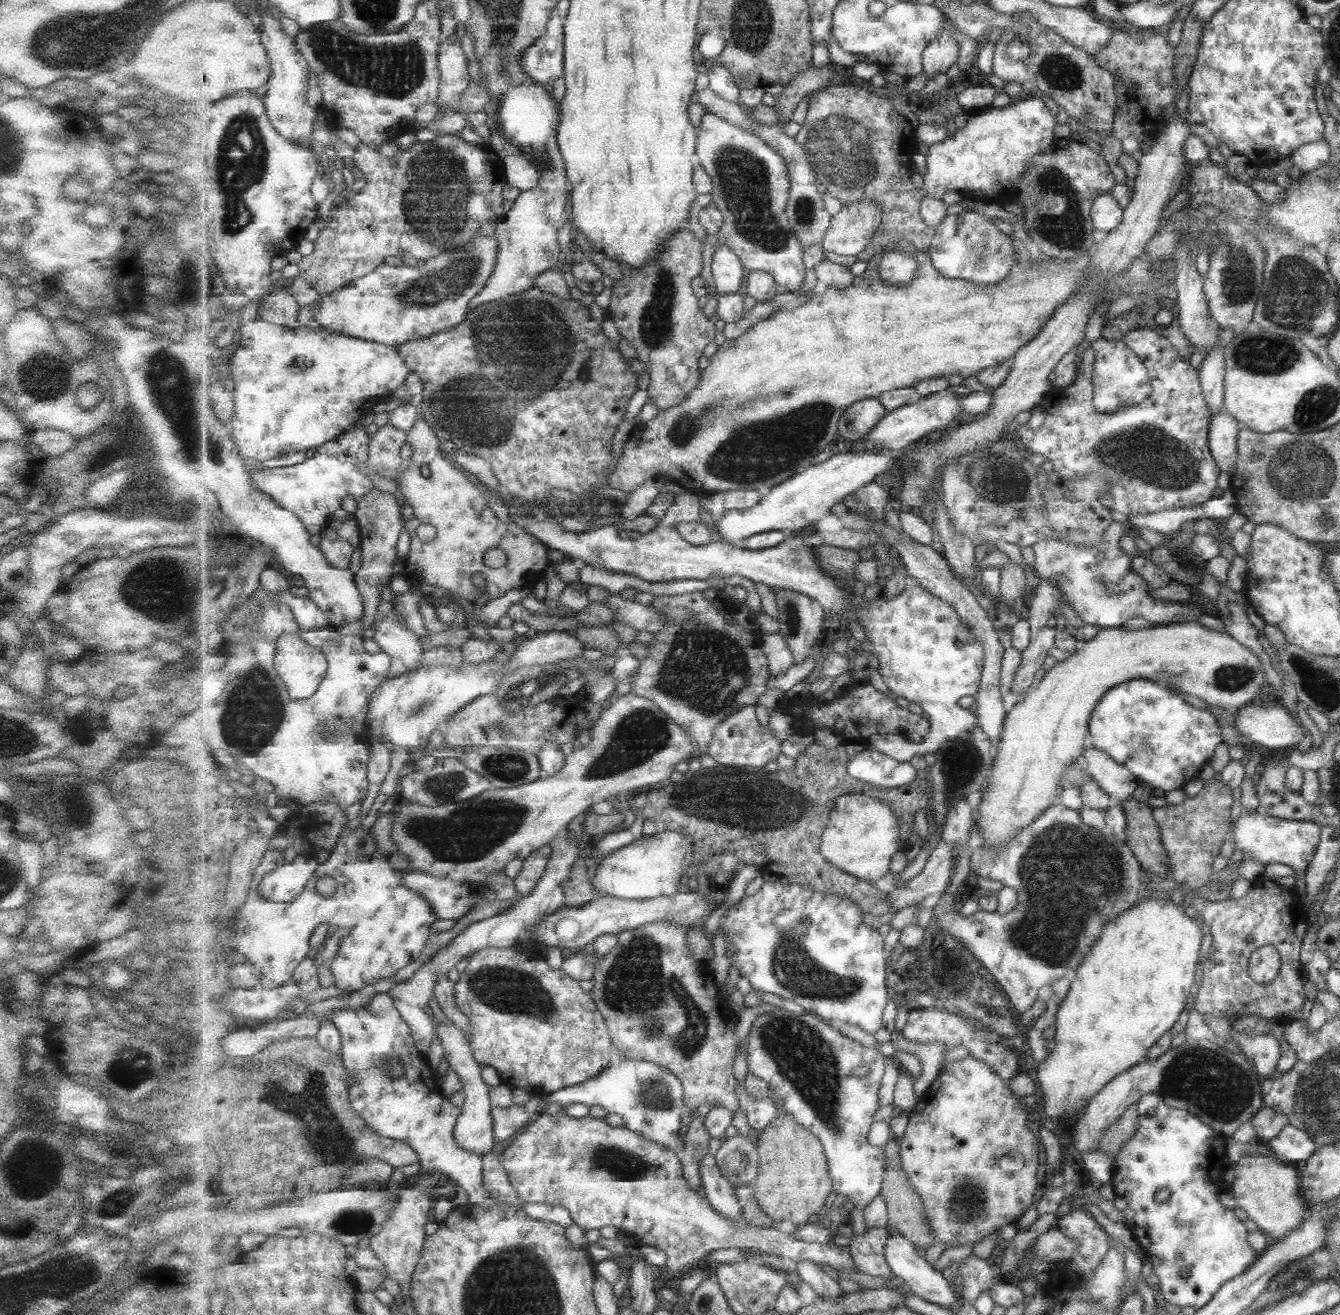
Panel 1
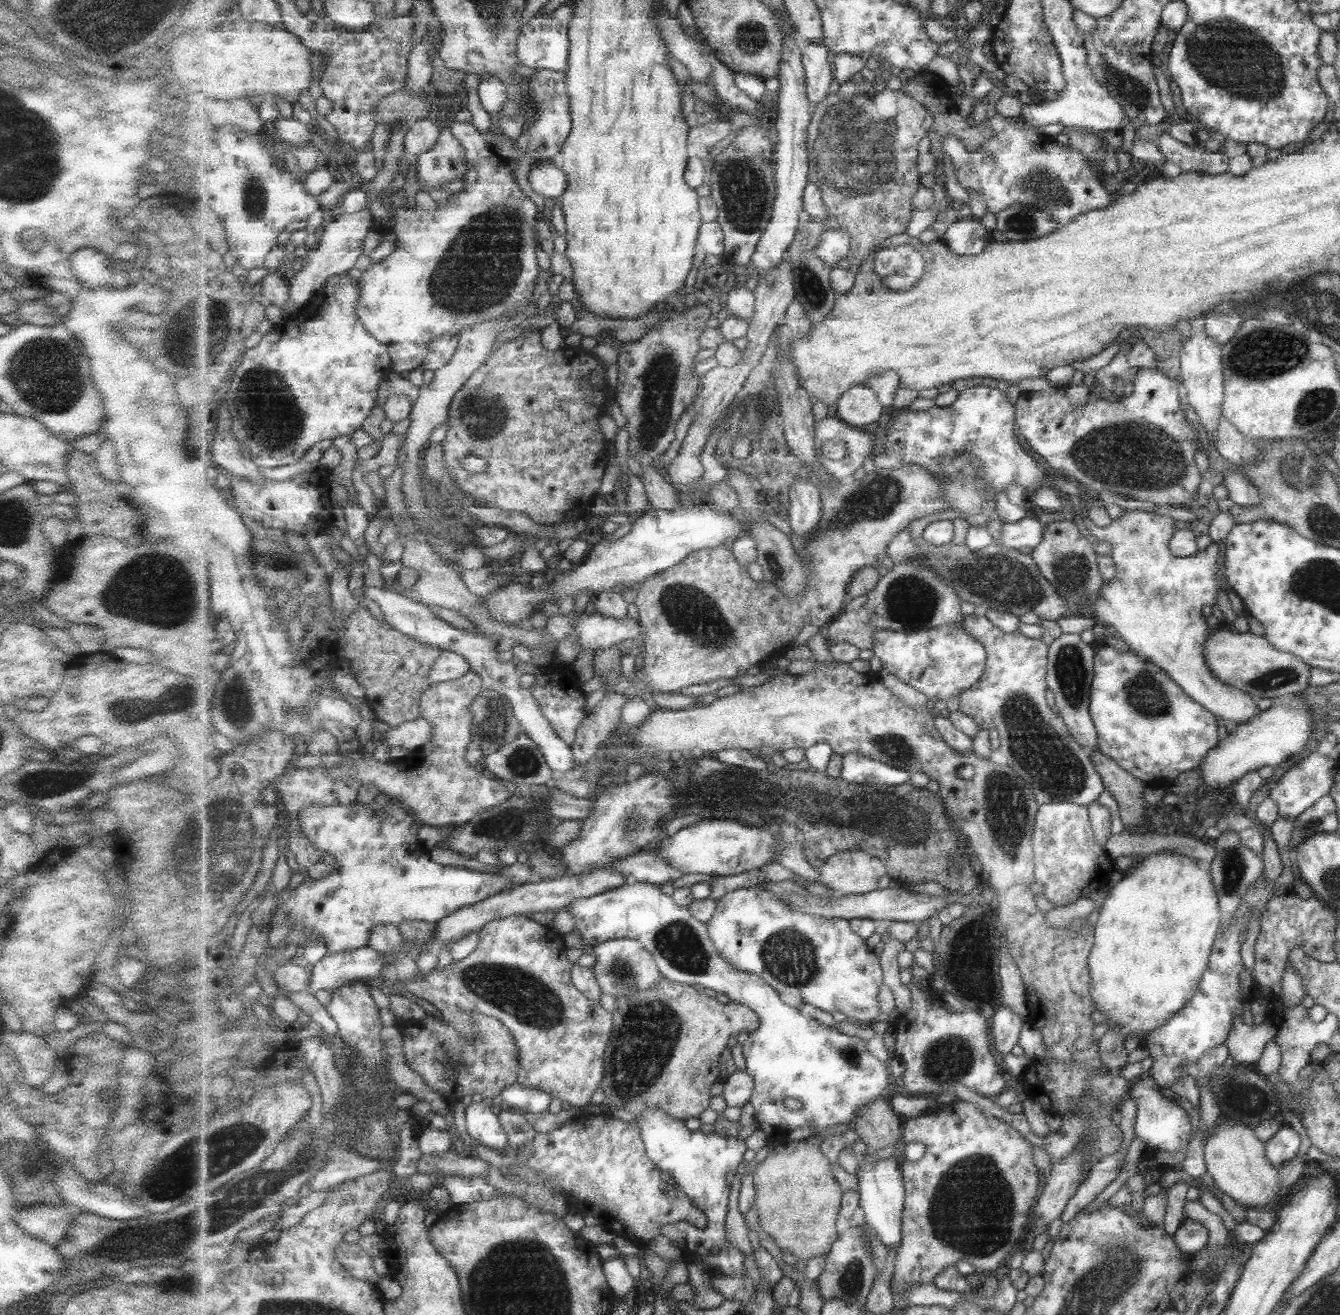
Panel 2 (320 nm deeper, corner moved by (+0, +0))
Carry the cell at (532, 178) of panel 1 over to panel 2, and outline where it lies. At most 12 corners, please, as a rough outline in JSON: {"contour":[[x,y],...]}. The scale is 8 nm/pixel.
{"contour":[[559,163],[532,166],[528,180],[551,202],[566,192]]}

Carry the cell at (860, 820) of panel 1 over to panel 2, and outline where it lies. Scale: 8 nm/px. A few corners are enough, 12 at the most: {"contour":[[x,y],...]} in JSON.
{"contour":[[843,850],[817,871],[843,897],[885,890],[883,860]]}

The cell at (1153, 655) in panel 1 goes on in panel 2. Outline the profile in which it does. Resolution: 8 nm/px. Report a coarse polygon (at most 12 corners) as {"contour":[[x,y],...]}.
{"contour":[[1211,631],[1205,664],[1222,683],[1284,699],[1310,666],[1251,633]]}

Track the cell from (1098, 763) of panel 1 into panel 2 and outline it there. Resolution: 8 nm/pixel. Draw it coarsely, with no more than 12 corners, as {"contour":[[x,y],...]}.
{"contour":[[1079,634],[1050,644],[1048,688],[1070,733],[1098,749],[1090,713],[1095,649]]}

